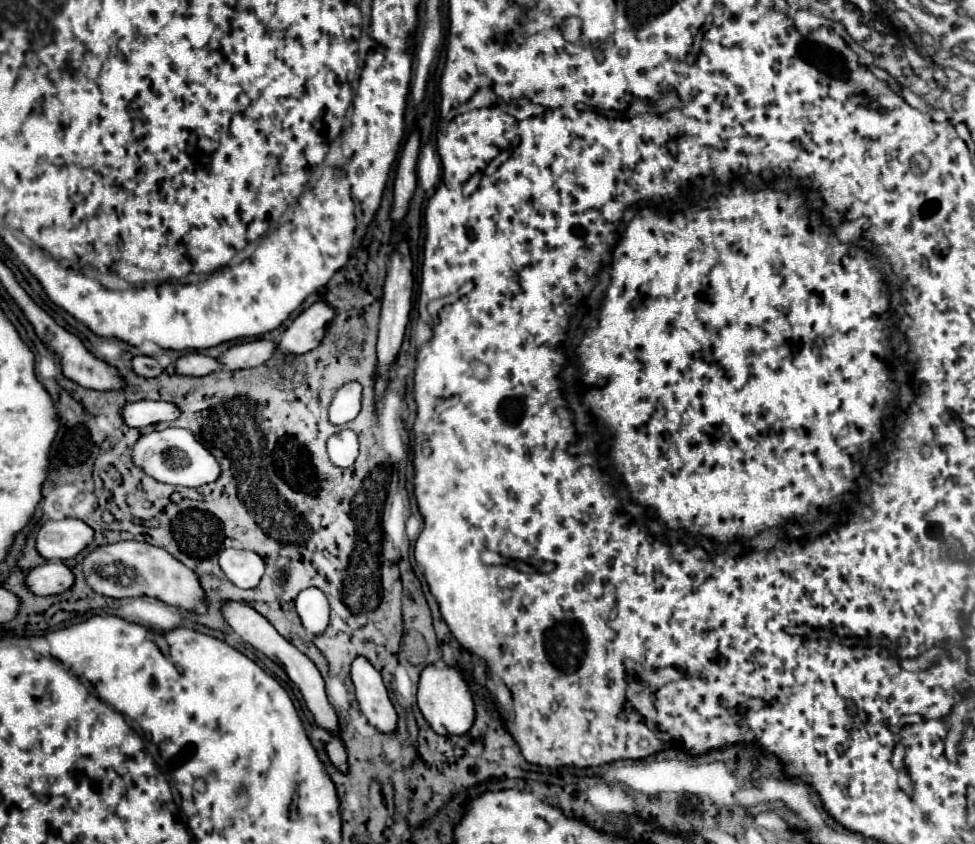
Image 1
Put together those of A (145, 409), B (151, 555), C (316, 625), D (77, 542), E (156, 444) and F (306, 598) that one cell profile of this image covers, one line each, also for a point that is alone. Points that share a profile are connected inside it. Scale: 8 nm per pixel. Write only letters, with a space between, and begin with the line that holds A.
A
B
C F
D
E

